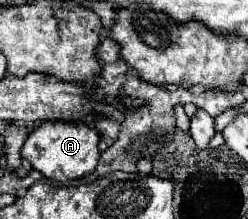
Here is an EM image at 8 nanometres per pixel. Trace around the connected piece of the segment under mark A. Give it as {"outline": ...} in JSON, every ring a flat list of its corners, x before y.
{"outline":[[46,120,28,134,28,140,22,148,22,156,26,160,30,160,32,168,42,172,46,178,66,184,70,180,76,180,76,178,96,170,96,166,100,162,98,142,100,142,98,130,86,126,84,122,82,124,66,124,64,120,56,120,56,122]]}

